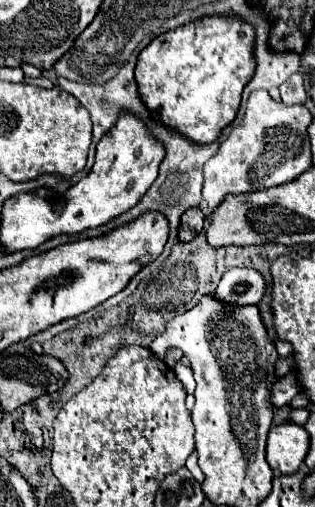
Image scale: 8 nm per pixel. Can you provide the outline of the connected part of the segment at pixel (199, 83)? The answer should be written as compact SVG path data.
M203 16L155 36L139 54L135 80L143 102L157 120L197 144L209 144L227 124L233 122L243 88L253 78L255 66L255 28L251 24L245 24L239 16Z

